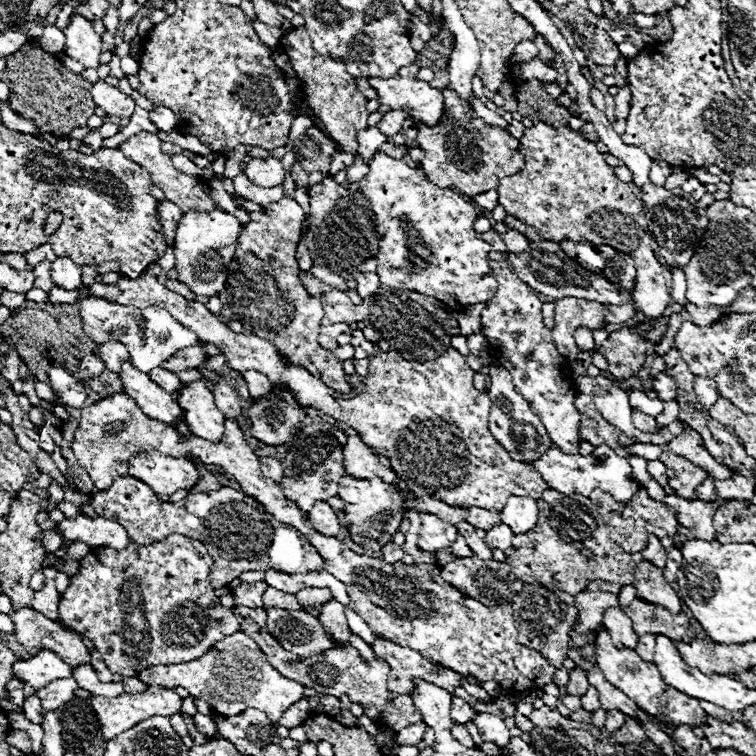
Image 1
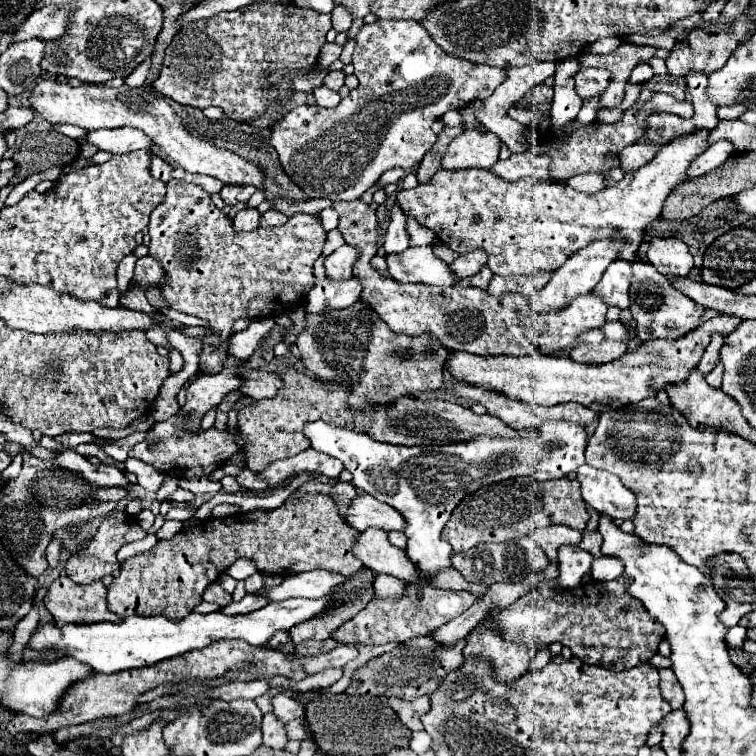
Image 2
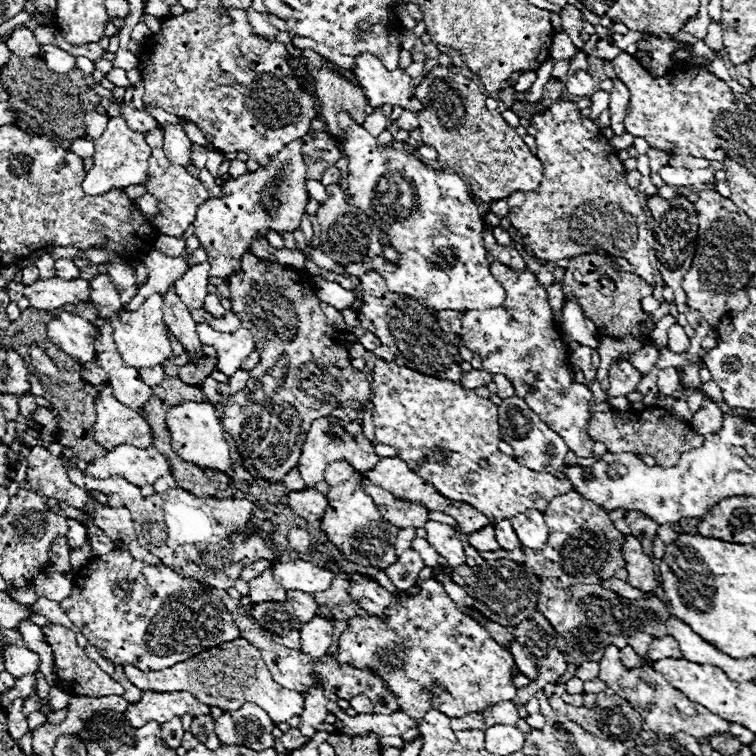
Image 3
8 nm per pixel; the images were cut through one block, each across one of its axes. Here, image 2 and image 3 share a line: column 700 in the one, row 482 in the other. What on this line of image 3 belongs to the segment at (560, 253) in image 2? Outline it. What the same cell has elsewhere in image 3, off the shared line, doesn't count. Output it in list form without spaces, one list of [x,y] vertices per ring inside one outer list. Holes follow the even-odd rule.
[[[116,446],[108,450],[106,456],[88,462],[84,476],[104,480],[108,476],[122,476],[134,486],[154,484],[160,476],[170,474],[168,460],[158,454],[154,448],[136,448],[136,446]]]

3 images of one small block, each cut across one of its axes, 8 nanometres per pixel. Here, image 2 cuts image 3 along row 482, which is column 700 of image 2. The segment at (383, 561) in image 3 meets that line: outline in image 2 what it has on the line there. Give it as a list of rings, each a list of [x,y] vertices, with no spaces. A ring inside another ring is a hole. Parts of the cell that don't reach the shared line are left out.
[[[720,314],[700,328],[690,330],[678,340],[650,340],[626,352],[622,358],[602,364],[588,366],[572,362],[566,356],[476,356],[468,352],[448,352],[448,360],[444,368],[458,382],[466,382],[490,392],[504,394],[506,398],[514,398],[532,406],[556,406],[566,402],[578,402],[588,406],[594,412],[610,412],[620,410],[628,404],[636,404],[644,398],[654,398],[660,390],[670,384],[680,384],[688,378],[690,370],[694,370],[710,344],[712,334],[728,336],[742,322],[742,318],[732,314]]]

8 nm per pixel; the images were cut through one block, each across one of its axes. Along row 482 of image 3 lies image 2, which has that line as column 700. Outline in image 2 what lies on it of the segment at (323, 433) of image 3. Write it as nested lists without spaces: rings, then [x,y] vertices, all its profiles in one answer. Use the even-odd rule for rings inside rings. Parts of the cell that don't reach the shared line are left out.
[[[636,260],[632,264],[632,282],[630,282],[630,312],[636,320],[636,332],[640,340],[656,338],[680,338],[698,324],[704,308],[690,300],[686,294],[676,290],[666,276],[654,270],[652,264]]]

